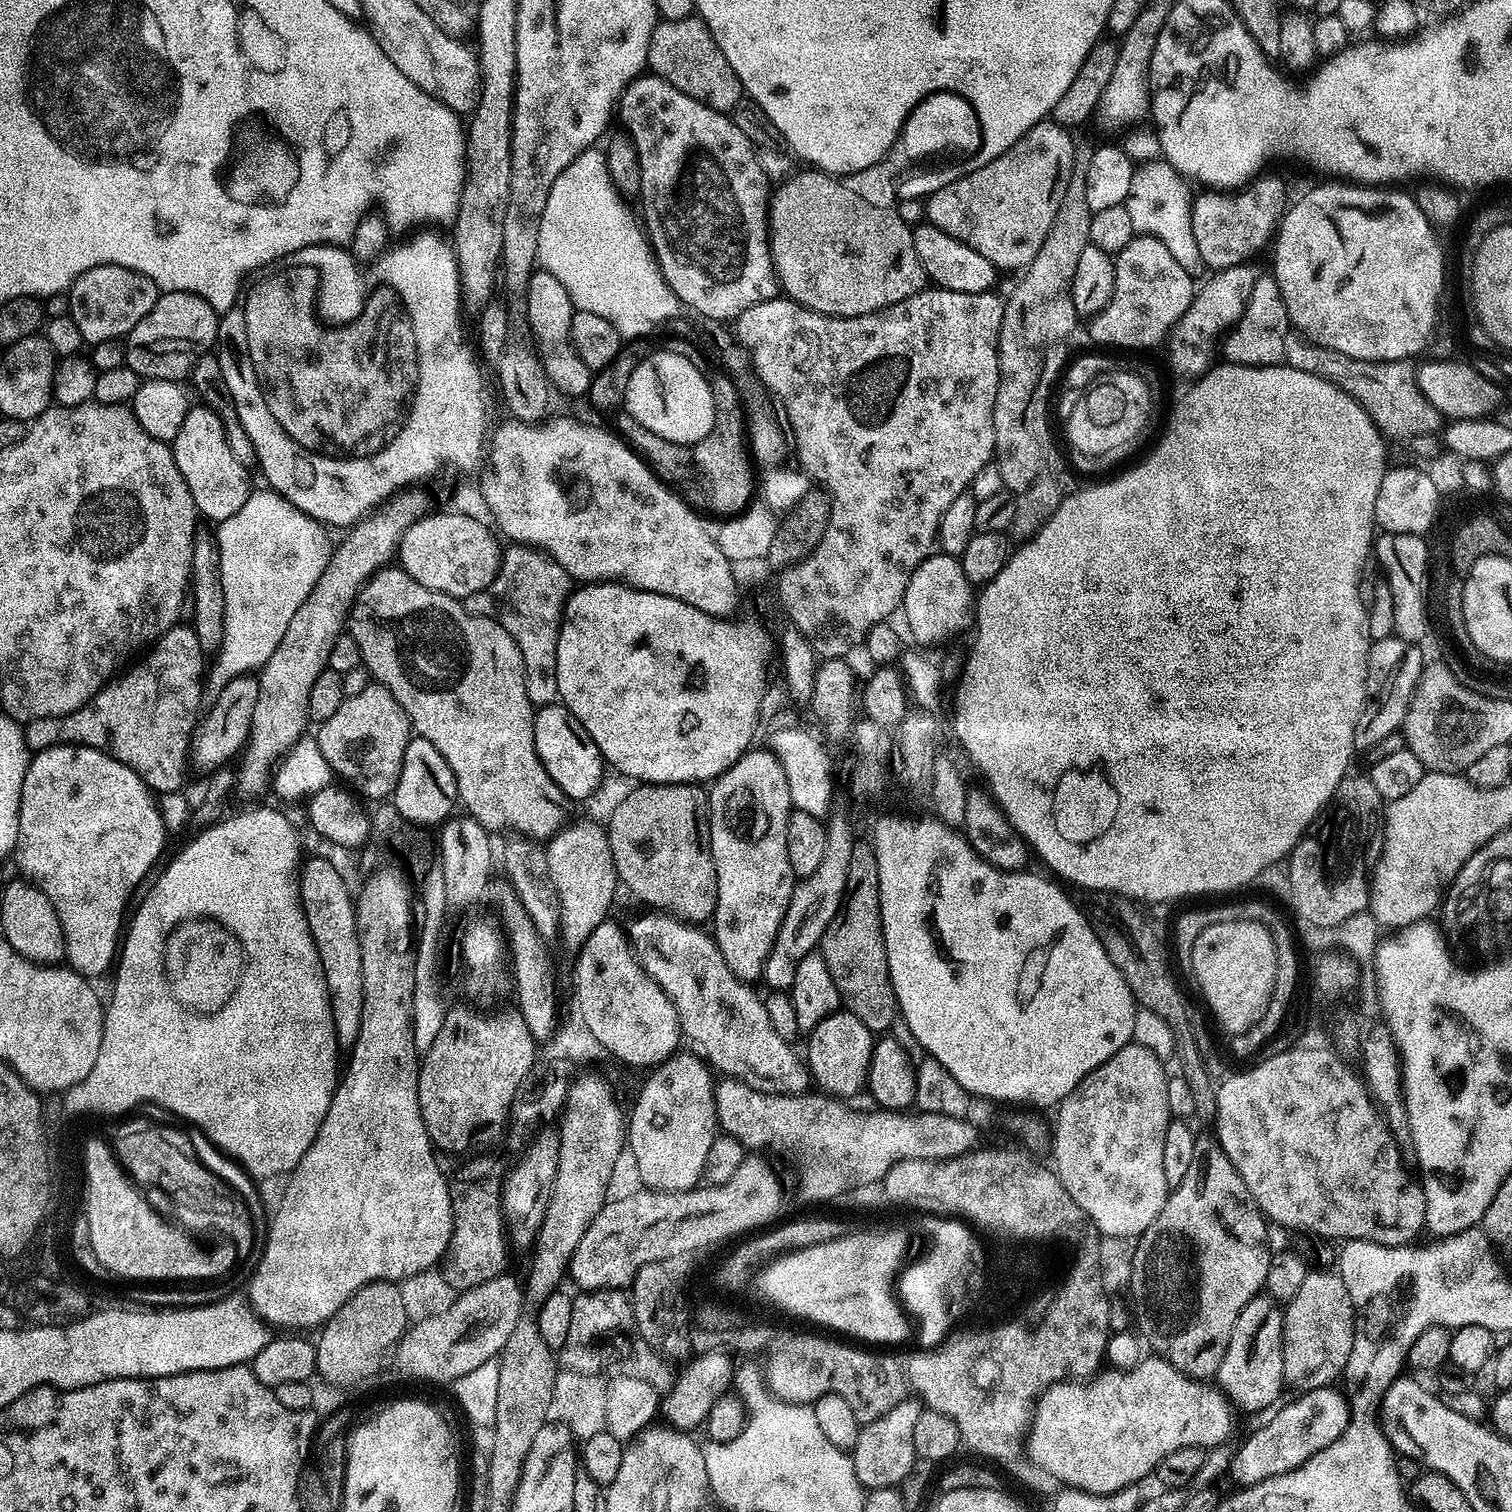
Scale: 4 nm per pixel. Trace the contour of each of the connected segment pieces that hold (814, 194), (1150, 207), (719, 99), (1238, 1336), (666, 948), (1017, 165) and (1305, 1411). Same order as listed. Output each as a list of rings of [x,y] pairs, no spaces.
[[[811,166],[803,169],[805,172],[793,171],[775,185],[768,201],[768,250],[772,255],[772,269],[776,271],[776,278],[783,295],[802,307],[808,308],[812,312],[817,312],[823,316],[845,316],[854,318],[862,314],[880,312],[884,308],[894,306],[914,294],[924,291],[926,287],[926,277],[922,270],[922,262],[918,262],[918,250],[914,250],[914,238],[912,237],[913,225],[907,224],[896,208],[883,208],[882,206],[870,206],[858,194],[853,194],[846,190],[843,179],[837,178],[831,172],[822,172],[819,168]]]
[[[1152,160],[1139,165],[1132,173],[1130,194],[1127,198],[1130,219],[1133,220],[1137,233],[1158,238],[1183,268],[1190,273],[1201,267],[1198,254],[1198,242],[1194,242],[1192,229],[1193,193],[1188,193],[1189,181],[1168,165],[1167,162]]]
[[[695,15],[657,23],[650,38],[647,67],[670,82],[674,90],[694,98],[694,102],[702,102],[702,106],[710,106],[725,114],[731,113],[745,95],[743,86],[738,82],[738,74],[734,74],[734,66],[726,62],[726,54],[718,50],[718,42],[714,42],[703,20]]]
[[[1261,1294],[1246,1302],[1242,1314],[1238,1314],[1238,1322],[1234,1322],[1226,1354],[1222,1358],[1215,1379],[1224,1394],[1235,1405],[1242,1404],[1250,1412],[1260,1412],[1268,1407],[1271,1409],[1281,1399],[1280,1391],[1286,1388],[1284,1308],[1274,1295]]]
[[[650,914],[640,916],[632,925],[627,925],[626,935],[632,945],[640,966],[646,975],[670,998],[678,1014],[681,1033],[697,1044],[699,1055],[717,1073],[733,1080],[741,1080],[759,1092],[769,1092],[779,1096],[798,1096],[810,1088],[810,1073],[805,1061],[796,1057],[791,1043],[778,1038],[778,1030],[770,1026],[770,1014],[766,1014],[764,1000],[755,992],[753,985],[739,980],[734,970],[726,964],[726,958],[718,950],[715,939],[703,932],[703,927],[685,922],[671,914]]]
[[[1051,118],[1038,121],[1010,150],[927,197],[927,223],[978,250],[997,270],[1027,269],[1054,226],[1054,214],[1062,206],[1072,168],[1078,162],[1072,136]]]
[[[1335,1387],[1310,1388],[1299,1393],[1297,1400],[1281,1403],[1261,1428],[1256,1428],[1233,1451],[1227,1475],[1236,1486],[1249,1488],[1251,1484],[1278,1478],[1314,1458],[1318,1450],[1330,1446],[1348,1425],[1349,1401],[1343,1391]]]

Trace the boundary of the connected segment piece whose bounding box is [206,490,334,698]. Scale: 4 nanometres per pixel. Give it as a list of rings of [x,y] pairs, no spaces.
[[[271,490],[253,491],[246,498],[246,506],[238,514],[219,521],[214,541],[220,552],[222,590],[226,590],[226,622],[224,623],[224,647],[215,657],[216,665],[210,668],[210,683],[206,692],[209,697],[219,696],[233,676],[255,673],[278,650],[290,618],[298,614],[298,608],[322,578],[334,551],[333,541],[328,541],[325,525],[319,524],[302,510],[298,510],[286,498]]]

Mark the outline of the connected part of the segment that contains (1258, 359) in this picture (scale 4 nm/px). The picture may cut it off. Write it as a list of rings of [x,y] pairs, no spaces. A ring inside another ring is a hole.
[[[1261,278],[1254,286],[1252,299],[1234,327],[1223,337],[1222,356],[1234,364],[1254,364],[1257,368],[1279,364],[1284,359],[1284,339],[1290,330],[1288,311],[1275,278]]]

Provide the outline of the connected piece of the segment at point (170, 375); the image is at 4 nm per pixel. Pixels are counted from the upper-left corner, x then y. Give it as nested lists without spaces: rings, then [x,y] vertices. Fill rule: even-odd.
[[[189,292],[163,293],[154,310],[150,310],[150,314],[146,314],[146,318],[142,318],[142,322],[128,332],[124,363],[144,380],[183,381],[183,376],[185,379],[191,373],[198,358],[213,351],[212,343],[216,340],[220,320],[210,302],[201,296]]]

